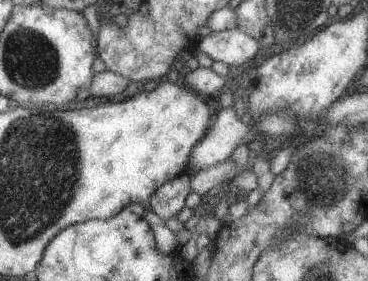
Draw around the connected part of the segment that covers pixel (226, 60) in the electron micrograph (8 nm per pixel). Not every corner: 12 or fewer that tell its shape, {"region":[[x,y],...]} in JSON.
{"region":[[235,28],[199,37],[191,51],[240,66],[260,48]]}

